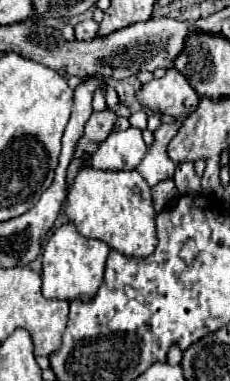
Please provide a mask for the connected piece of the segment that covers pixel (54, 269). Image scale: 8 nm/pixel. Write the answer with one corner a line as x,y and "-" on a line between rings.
64,224
58,228
52,238
48,240
44,254
42,254
42,294
46,298
58,298
58,300
80,300
88,302
94,298
102,284
104,276
104,264
110,254
108,244
92,238
84,238
74,224

